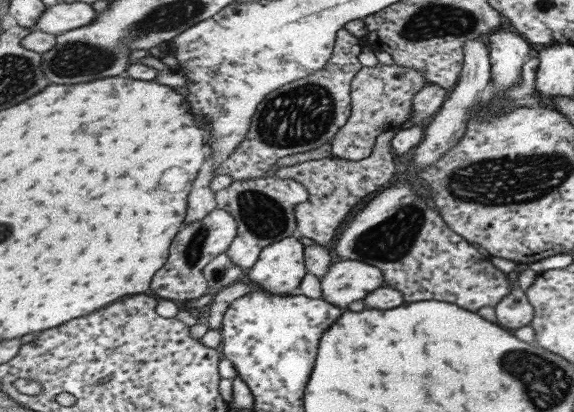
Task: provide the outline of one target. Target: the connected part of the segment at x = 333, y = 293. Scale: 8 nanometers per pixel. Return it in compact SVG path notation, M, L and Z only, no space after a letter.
M356 260L331 263L325 276L320 278L321 294L325 302L340 307L361 300L368 292L383 286L381 271Z

